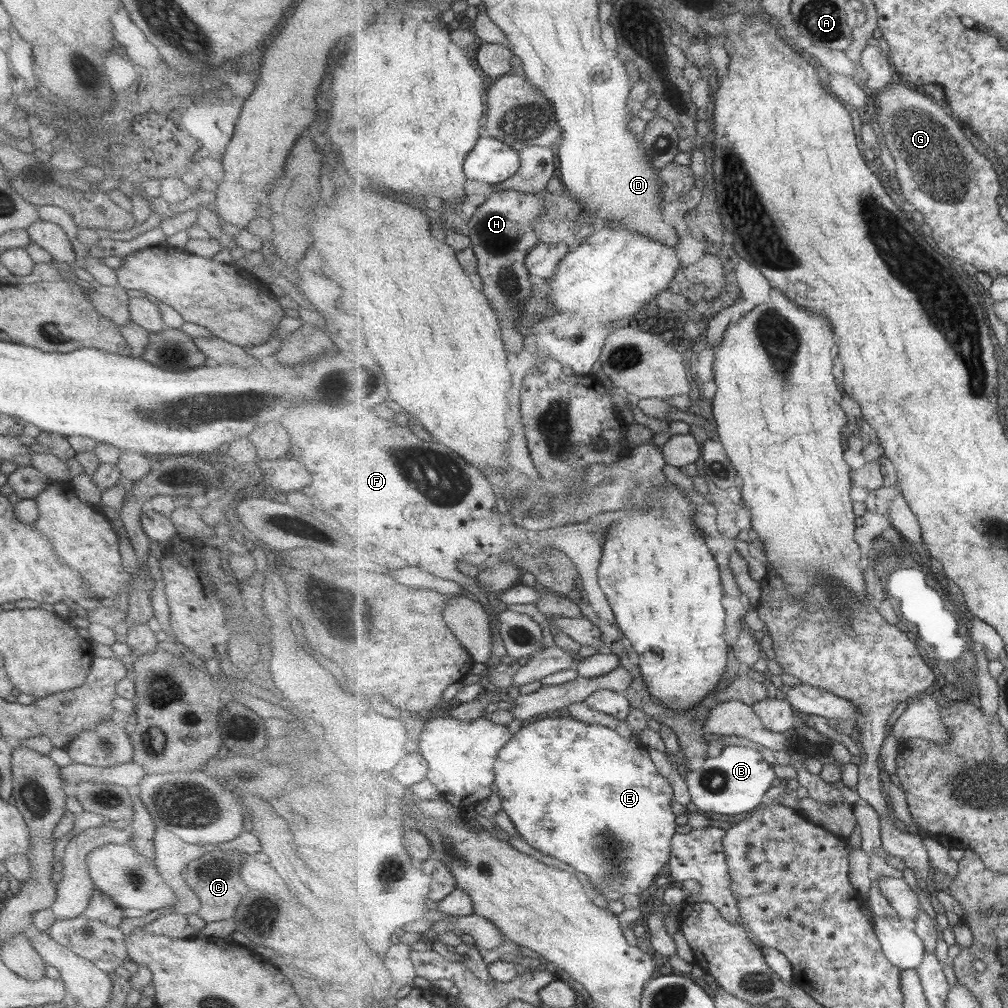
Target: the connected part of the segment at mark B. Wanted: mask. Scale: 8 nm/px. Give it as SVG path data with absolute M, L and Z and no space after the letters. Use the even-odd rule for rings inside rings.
M734 745L726 746L721 756L707 758L701 769L690 771L686 777L692 794L693 809L703 814L716 812L727 816L743 815L758 808L775 778L775 768L765 761L759 750Z

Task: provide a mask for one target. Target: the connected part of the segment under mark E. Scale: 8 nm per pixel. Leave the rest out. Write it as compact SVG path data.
M550 715L535 719L525 727L521 726L513 738L500 750L496 762L497 794L501 799L504 812L511 818L519 832L518 835L534 849L585 874L596 886L596 892L592 895L600 893L607 902L610 900L620 901L625 894L640 895L648 892L657 877L665 873L668 862L671 861L673 837L679 828L677 816L673 814L673 808L671 808L671 800L675 798L675 791L672 782L659 772L648 749L639 738L628 739L607 725L585 724L584 721L576 720L571 716L559 718L556 715Z

